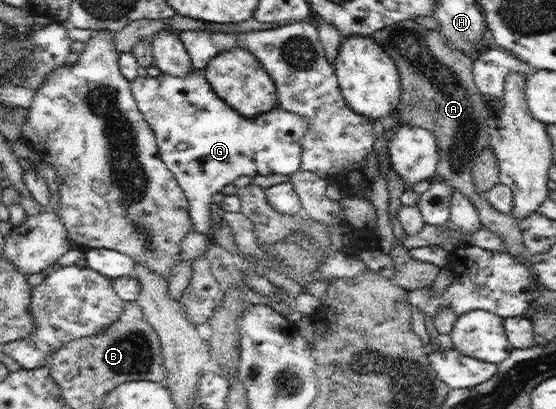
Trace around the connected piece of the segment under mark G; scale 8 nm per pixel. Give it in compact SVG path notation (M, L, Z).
M194 68L186 78L162 75L157 81L152 81L148 77L138 76L131 82L131 89L144 120L155 134L162 162L172 172L182 192L188 198L189 215L196 233L209 234L215 220L210 208L212 195L220 192L227 184L232 184L239 176L291 175L300 170L302 165L300 139L308 133L310 127L310 122L300 114L288 112L276 105L266 114L260 114L256 118L246 118L218 98L204 72Z

